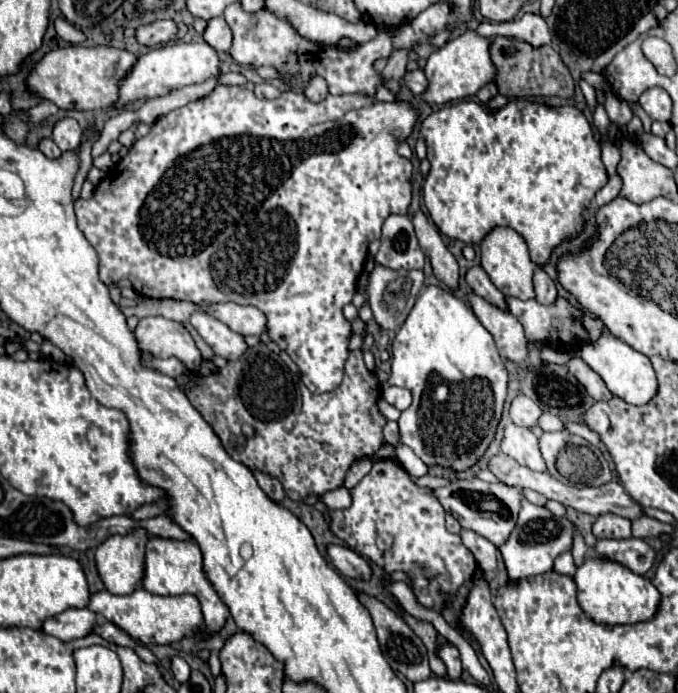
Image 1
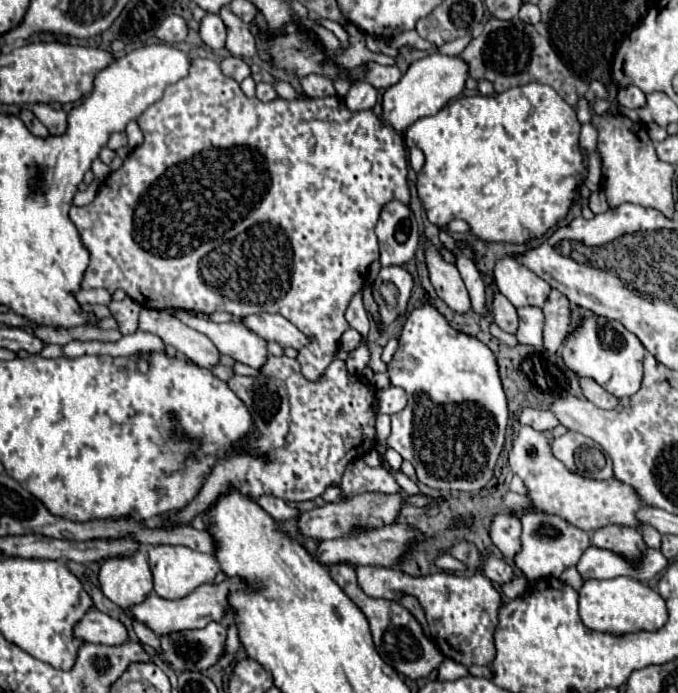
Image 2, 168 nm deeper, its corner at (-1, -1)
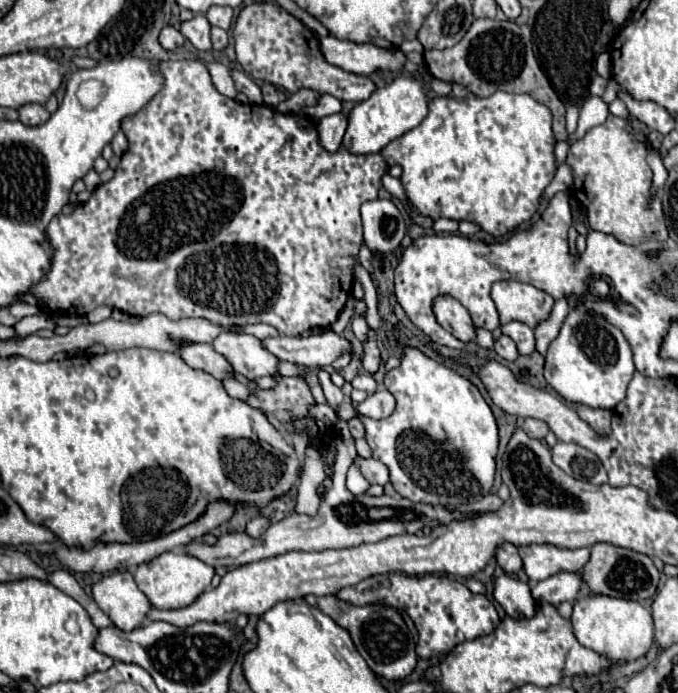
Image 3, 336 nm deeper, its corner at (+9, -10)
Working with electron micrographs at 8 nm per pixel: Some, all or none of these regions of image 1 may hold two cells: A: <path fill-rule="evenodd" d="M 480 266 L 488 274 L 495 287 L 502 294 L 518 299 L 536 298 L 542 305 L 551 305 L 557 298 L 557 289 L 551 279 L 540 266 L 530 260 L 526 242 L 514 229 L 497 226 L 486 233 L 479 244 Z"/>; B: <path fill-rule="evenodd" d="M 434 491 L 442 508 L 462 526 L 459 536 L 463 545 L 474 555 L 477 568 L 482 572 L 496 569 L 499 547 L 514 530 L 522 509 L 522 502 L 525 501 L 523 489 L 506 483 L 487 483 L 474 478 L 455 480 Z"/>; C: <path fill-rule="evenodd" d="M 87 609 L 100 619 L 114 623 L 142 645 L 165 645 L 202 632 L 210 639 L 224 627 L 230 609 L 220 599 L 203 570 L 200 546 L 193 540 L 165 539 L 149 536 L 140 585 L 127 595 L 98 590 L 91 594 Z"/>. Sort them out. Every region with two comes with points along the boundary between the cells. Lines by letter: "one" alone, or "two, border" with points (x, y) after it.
A: two, border (537, 266), (531, 276), (535, 297)
B: two, border (462, 530), (474, 530), (498, 548)
C: two, border (140, 585), (156, 594), (192, 594), (200, 605), (202, 615), (199, 631)

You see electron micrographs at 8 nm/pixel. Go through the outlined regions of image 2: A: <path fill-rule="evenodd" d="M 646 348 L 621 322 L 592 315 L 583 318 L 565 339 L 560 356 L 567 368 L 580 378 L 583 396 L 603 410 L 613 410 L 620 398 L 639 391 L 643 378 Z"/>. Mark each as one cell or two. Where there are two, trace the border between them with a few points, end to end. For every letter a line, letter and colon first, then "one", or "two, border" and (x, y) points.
A: two, border (580, 379), (582, 377), (590, 377), (619, 399)

